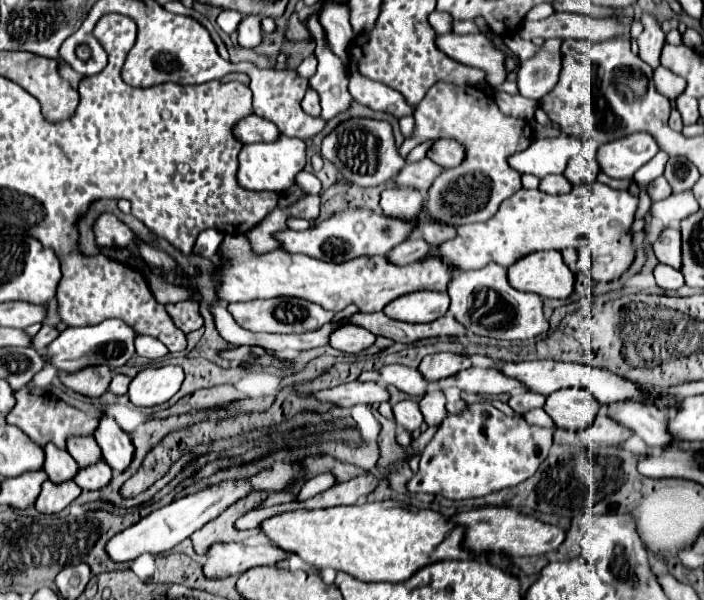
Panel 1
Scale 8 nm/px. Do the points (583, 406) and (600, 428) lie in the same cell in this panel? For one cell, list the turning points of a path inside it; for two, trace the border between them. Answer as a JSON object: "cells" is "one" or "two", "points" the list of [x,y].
{"cells":"two","points":[[556,428],[566,429],[567,431],[585,430],[596,419],[596,416],[598,415],[598,410],[600,410],[601,407]]}

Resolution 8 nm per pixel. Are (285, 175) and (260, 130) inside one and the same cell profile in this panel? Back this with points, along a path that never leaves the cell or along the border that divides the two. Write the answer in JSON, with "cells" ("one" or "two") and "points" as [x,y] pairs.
{"cells":"two","points":[[242,146],[262,142],[272,143],[274,140],[280,138],[280,134]]}

